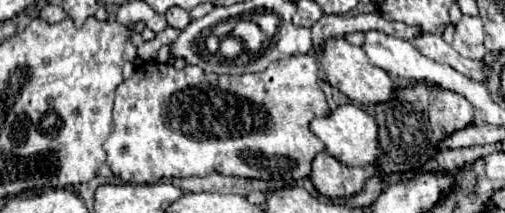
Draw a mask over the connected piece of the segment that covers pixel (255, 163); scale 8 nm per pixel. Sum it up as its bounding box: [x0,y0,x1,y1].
[103,54,327,184]

